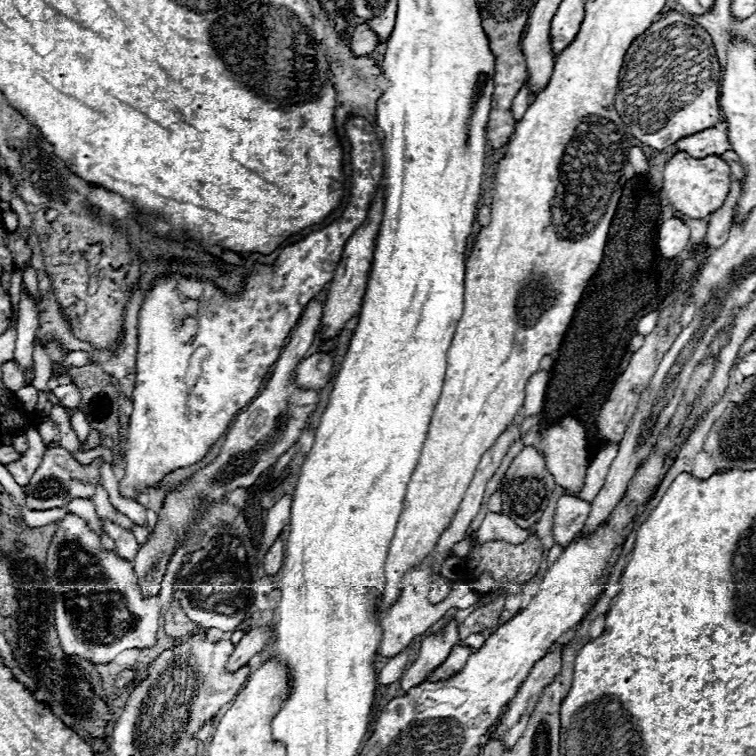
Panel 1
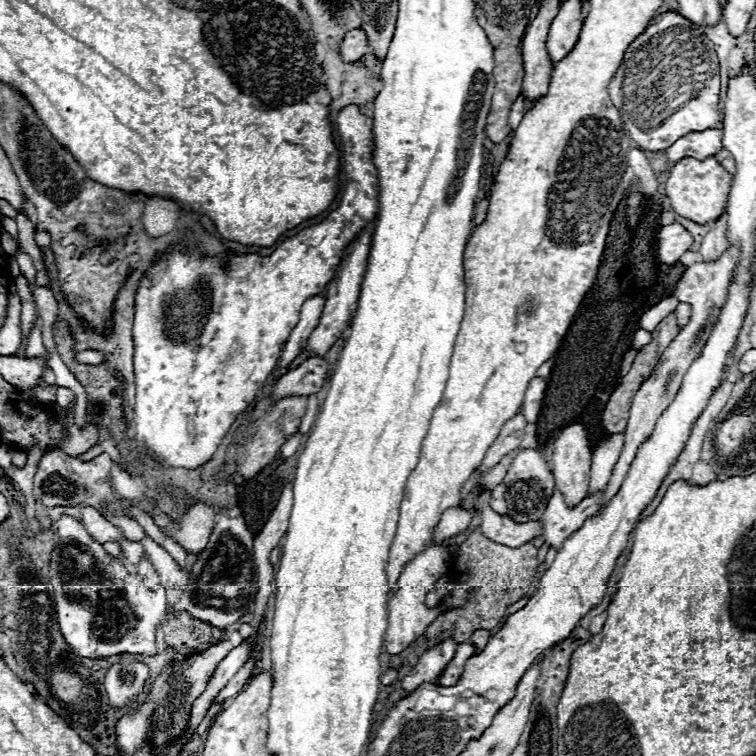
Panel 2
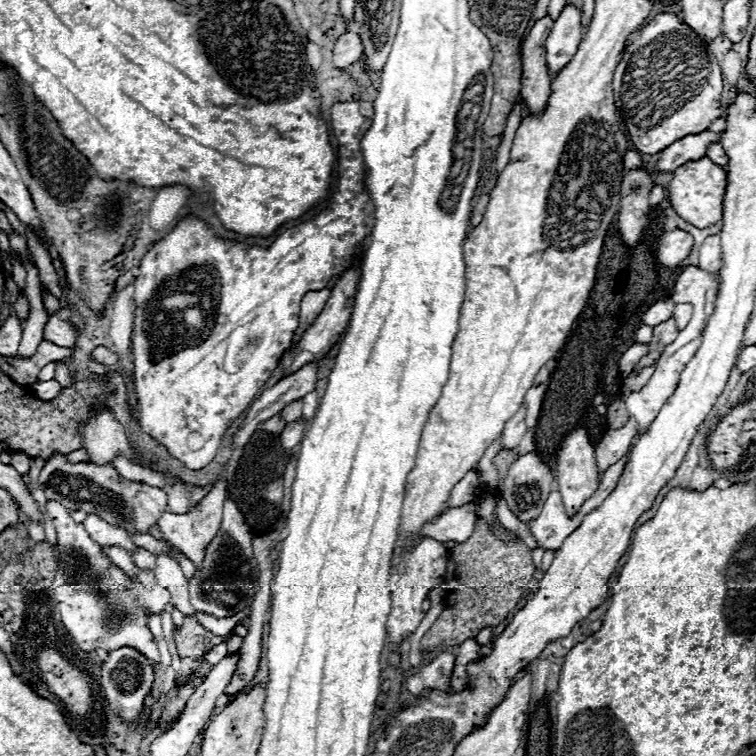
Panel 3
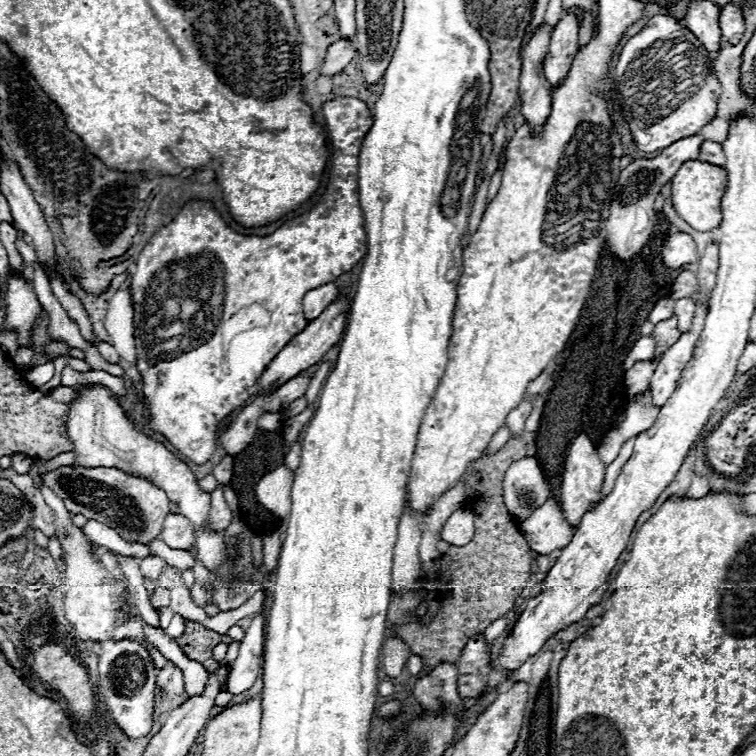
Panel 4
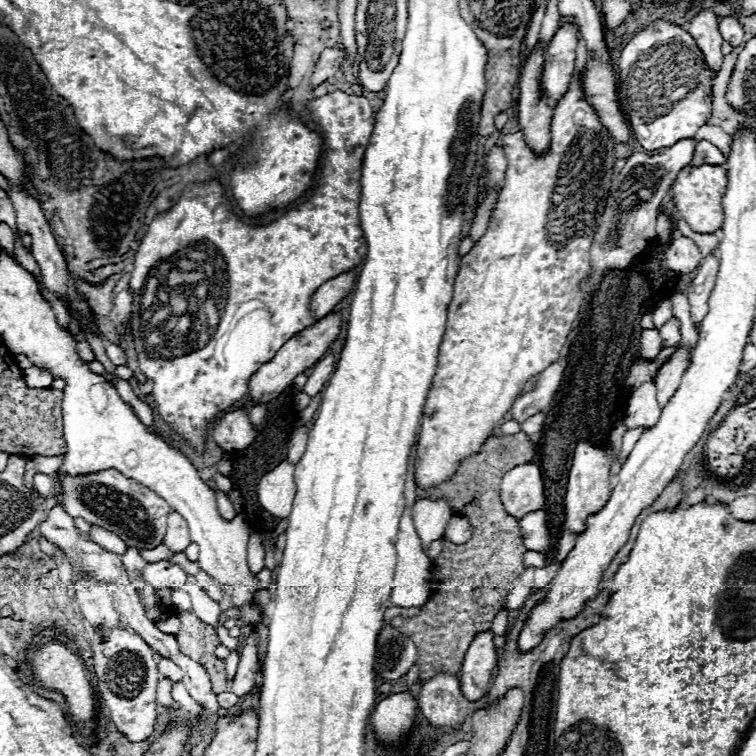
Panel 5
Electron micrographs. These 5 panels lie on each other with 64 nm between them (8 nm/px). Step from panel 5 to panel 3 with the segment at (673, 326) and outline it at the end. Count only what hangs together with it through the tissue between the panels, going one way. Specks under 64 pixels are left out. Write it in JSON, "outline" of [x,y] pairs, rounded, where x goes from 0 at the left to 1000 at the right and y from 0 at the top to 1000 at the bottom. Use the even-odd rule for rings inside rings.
{"outline":[[[886,421],[886,423],[878,423],[873,426],[870,431],[865,431],[865,444],[862,444],[862,452],[860,452],[860,466],[841,481],[841,489],[852,487],[852,484],[862,484],[868,481],[868,476],[873,474],[876,463],[892,452],[892,447],[897,444],[897,434],[894,434],[894,423]]]}

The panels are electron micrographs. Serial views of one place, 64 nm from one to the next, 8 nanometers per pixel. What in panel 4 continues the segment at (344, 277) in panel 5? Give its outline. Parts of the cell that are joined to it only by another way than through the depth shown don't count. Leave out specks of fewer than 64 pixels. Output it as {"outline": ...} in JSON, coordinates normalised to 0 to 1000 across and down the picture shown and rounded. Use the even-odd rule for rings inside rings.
{"outline":[[[434,373],[418,384],[410,384],[399,397],[405,423],[421,421],[434,407],[434,402],[447,394],[447,389],[450,389],[450,381],[442,373]]]}

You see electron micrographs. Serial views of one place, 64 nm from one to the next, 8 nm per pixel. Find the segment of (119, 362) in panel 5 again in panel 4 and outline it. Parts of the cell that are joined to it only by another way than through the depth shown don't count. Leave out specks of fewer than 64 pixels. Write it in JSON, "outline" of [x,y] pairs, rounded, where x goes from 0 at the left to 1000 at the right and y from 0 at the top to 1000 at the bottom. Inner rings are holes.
{"outline":[[[135,452],[135,455],[130,458],[130,466],[132,466],[132,468],[135,468],[135,474],[138,474],[140,479],[146,479],[146,481],[156,481],[156,479],[159,479],[159,471],[156,471],[156,466],[151,463],[151,458],[148,458],[148,455]]]}

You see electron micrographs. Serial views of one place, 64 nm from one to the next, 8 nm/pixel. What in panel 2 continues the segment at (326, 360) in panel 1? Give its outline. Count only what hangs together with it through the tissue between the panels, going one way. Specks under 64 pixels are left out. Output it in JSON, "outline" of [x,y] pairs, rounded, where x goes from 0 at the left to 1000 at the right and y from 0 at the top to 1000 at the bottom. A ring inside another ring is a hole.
{"outline":[[[413,471],[394,487],[378,492],[360,511],[360,529],[368,532],[376,524],[418,521],[429,508],[429,497],[431,497],[431,479],[423,471]]]}

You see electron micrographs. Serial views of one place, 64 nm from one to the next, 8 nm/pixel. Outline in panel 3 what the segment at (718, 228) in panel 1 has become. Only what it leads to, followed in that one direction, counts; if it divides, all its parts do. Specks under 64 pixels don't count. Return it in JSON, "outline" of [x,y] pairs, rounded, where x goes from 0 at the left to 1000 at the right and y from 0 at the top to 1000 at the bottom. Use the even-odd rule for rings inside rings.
{"outline":[[[944,310],[944,312],[937,312],[926,328],[926,354],[939,360],[939,362],[947,362],[950,354],[952,354],[952,310]]]}

